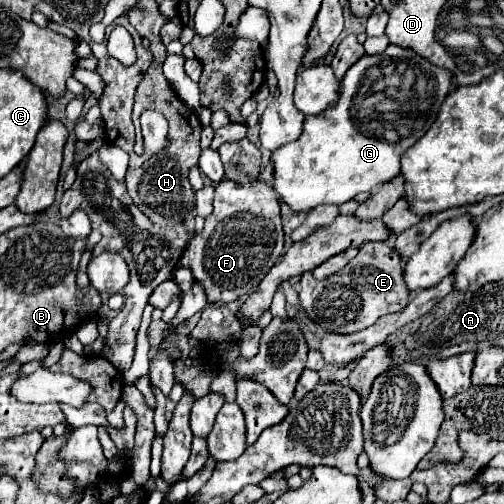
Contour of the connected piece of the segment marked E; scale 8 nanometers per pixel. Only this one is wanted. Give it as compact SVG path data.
M368 242L340 272L316 280L310 272L300 278L300 304L308 316L326 332L352 334L372 326L380 316L400 312L408 304L408 286L404 282L404 258L392 242Z

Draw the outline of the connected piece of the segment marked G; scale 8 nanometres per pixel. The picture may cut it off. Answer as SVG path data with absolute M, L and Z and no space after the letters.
M390 44L382 54L362 56L350 66L342 84L340 98L334 106L328 106L318 116L306 116L304 132L298 140L282 146L272 154L274 162L274 188L278 196L296 212L312 210L320 204L344 204L360 192L370 192L376 186L390 182L400 174L400 156L412 148L424 132L434 124L438 108L442 106L446 94L452 88L452 72L448 68L436 66L426 58L418 56L410 48Z

